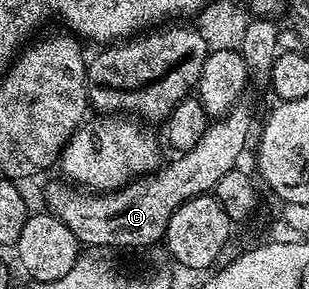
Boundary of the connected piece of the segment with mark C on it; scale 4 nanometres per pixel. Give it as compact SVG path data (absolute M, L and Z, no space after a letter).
M238 102L226 116L216 117L203 134L203 138L199 138L199 142L195 142L191 150L180 153L174 164L166 163L156 172L138 176L136 180L129 181L113 192L90 192L69 182L49 184L45 188L44 207L71 229L78 244L90 244L93 247L90 249L93 250L149 248L152 244L160 245L165 239L171 214L175 214L175 210L179 210L183 202L212 193L219 178L223 178L227 170L242 163L241 155L248 144L250 147L254 132L252 110L245 102Z

